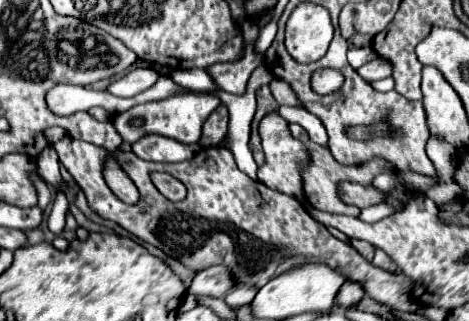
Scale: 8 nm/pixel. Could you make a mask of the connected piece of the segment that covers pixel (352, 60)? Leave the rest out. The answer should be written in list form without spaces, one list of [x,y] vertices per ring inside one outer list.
[[[355,48],[355,50],[349,50],[347,58],[349,58],[349,64],[357,70],[359,66],[363,66],[363,64],[367,64],[369,60],[377,58],[377,52],[375,52],[373,48]]]

